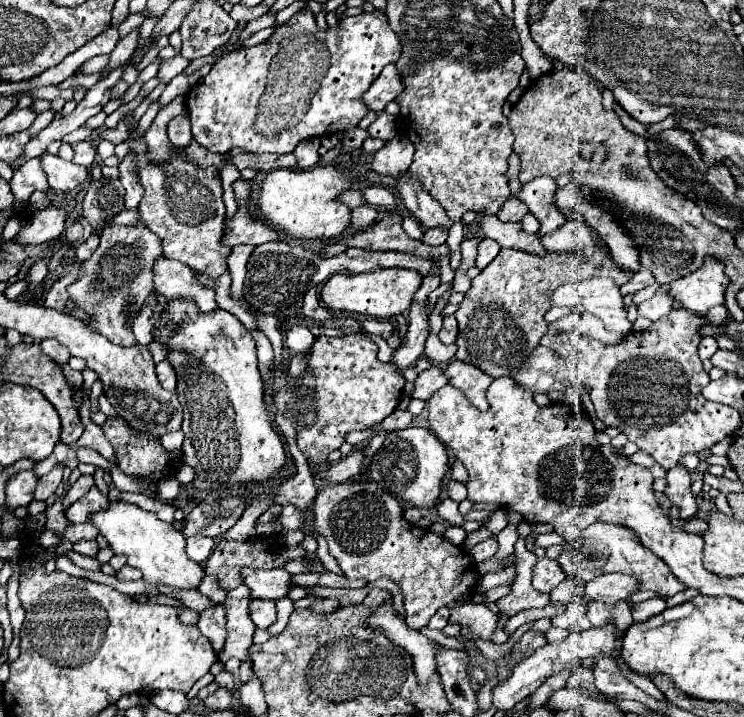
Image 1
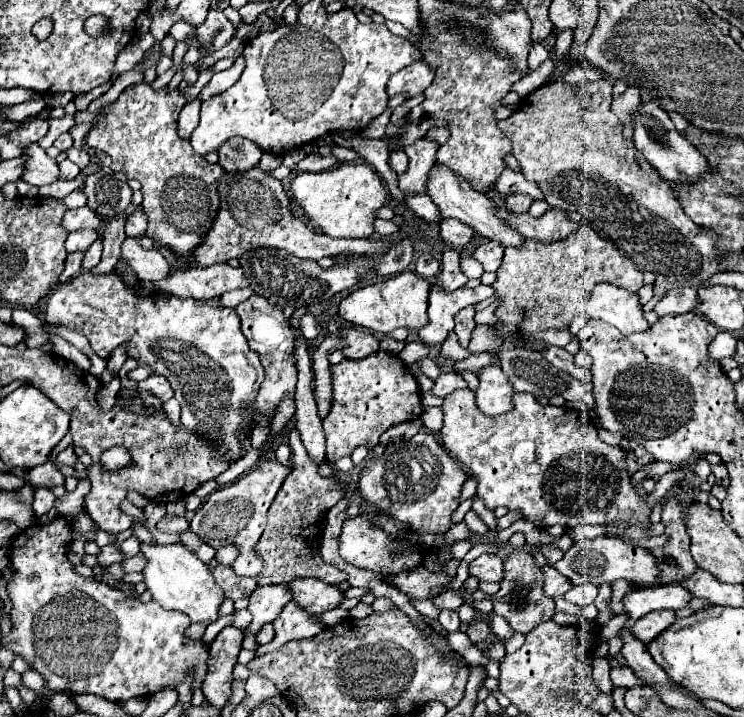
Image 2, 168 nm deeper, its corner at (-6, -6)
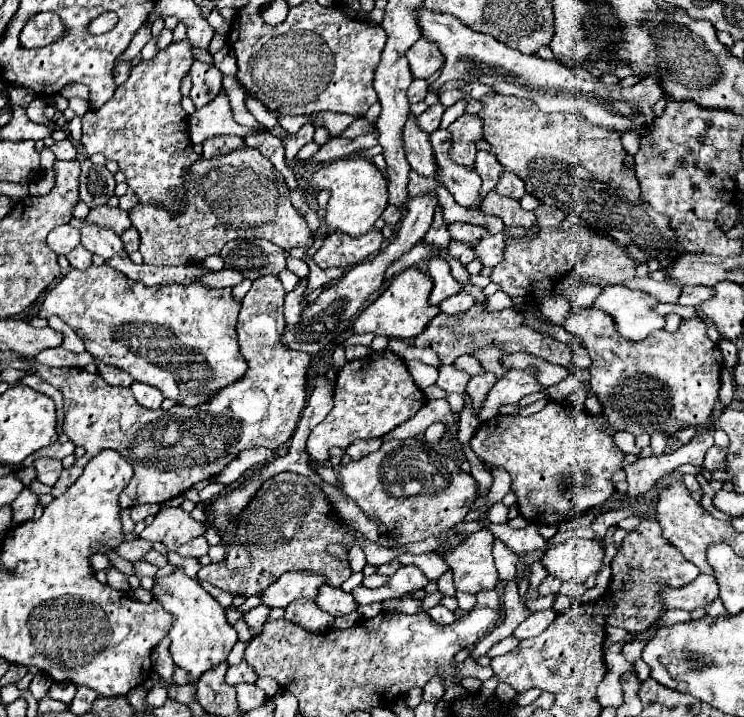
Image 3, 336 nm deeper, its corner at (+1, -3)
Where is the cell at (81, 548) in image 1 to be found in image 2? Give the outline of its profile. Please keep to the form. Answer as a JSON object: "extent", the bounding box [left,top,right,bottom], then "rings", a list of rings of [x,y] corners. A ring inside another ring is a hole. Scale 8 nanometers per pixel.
{"extent":[97,545,125,566],"rings":[[[107,545],[101,548],[101,554],[97,556],[97,560],[99,560],[99,564],[102,566],[109,566],[115,564],[115,562],[123,562],[125,560],[125,554],[121,552],[121,548]]]}

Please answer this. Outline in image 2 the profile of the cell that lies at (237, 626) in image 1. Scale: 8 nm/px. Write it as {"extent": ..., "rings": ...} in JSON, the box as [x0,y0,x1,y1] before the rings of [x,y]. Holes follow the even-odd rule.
{"extent":[247,584,293,632],"rings":[[[287,584],[283,586],[259,586],[253,596],[249,598],[247,610],[253,614],[253,622],[249,626],[251,632],[257,632],[263,624],[275,620],[279,616],[279,610],[287,602],[293,600],[293,594]]]}

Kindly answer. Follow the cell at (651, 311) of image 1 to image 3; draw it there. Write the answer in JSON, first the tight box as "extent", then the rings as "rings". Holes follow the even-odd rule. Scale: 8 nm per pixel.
{"extent":[678,285,712,307],"rings":[[[696,285],[696,287],[682,287],[682,293],[678,297],[678,305],[692,305],[698,307],[702,301],[712,297],[712,287],[704,287],[704,285]]]}

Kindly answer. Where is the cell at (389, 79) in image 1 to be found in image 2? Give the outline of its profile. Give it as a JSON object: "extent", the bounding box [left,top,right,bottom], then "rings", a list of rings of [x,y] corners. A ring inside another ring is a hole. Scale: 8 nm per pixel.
{"extent":[387,60,433,96],"rings":[[[417,60],[417,62],[411,62],[411,66],[405,66],[403,70],[399,70],[393,78],[389,78],[387,94],[389,96],[395,96],[395,94],[417,96],[431,82],[433,82],[433,68],[427,62]]]}

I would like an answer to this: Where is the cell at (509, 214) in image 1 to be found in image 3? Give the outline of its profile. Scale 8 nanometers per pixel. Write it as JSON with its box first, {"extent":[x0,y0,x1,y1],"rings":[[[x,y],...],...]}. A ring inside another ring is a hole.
{"extent":[494,171,526,201],"rings":[[[504,171],[504,175],[500,177],[500,183],[496,185],[494,189],[498,195],[502,197],[512,197],[516,201],[520,201],[524,195],[526,195],[526,189],[524,189],[524,181],[518,177],[518,175],[512,175],[510,171]]]}

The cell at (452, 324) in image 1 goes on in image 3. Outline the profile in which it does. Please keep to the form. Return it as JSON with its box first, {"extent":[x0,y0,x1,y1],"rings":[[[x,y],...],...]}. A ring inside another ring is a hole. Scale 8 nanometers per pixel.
{"extent":[439,291,474,315],"rings":[[[462,291],[460,295],[452,295],[452,299],[446,299],[444,303],[440,303],[439,308],[446,315],[460,315],[460,313],[466,313],[468,307],[472,305],[474,305],[474,297]]]}

